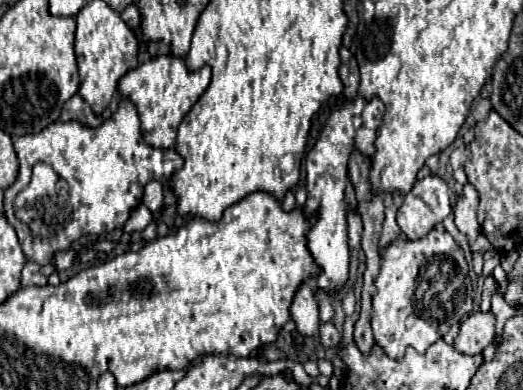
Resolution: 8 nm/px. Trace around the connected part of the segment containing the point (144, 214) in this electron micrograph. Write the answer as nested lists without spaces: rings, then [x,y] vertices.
[[[139,206],[137,210],[133,210],[133,214],[131,214],[131,218],[125,222],[125,226],[123,226],[123,232],[141,232],[149,222],[153,220],[153,216],[151,216],[151,212],[149,212],[149,208],[147,206]]]

